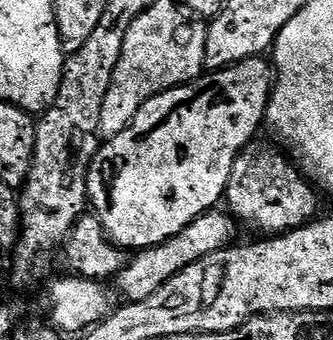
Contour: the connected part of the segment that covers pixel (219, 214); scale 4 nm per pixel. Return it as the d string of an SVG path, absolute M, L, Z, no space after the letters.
M213 209L205 215L199 215L194 222L186 225L186 229L182 229L182 233L170 237L157 247L137 250L133 254L136 256L133 259L131 256L120 268L119 274L115 276L114 283L119 294L130 303L146 301L146 297L150 297L158 289L162 289L162 285L166 285L166 281L170 281L170 277L182 273L182 269L186 269L186 265L194 265L194 261L215 251L222 251L229 246L235 240L232 238L236 235L236 227L238 228L237 220L227 210Z

